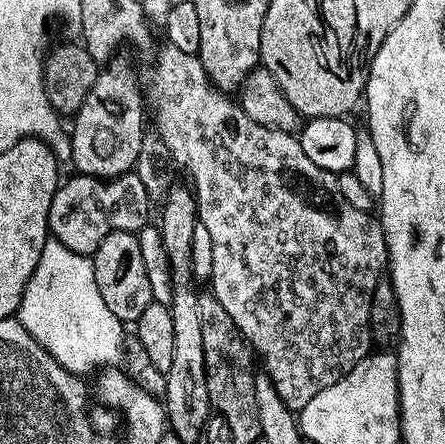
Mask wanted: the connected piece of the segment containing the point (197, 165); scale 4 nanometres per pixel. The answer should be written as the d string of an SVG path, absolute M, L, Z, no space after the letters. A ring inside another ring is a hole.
M169 42L163 43L163 48L152 56L152 62L157 64L155 68L149 65L148 72L154 75L154 84L145 81L144 96L148 100L154 96L154 100L149 104L150 108L158 106L152 110L152 128L157 136L163 140L164 145L170 151L171 161L177 167L182 167L186 171L186 176L192 183L194 201L198 204L198 224L206 231L206 236L210 239L210 284L212 295L218 300L224 310L228 310L228 318L236 322L236 326L242 331L242 339L245 340L251 349L262 359L264 375L270 379L272 386L276 386L276 394L290 407L291 410L301 410L320 394L320 390L328 390L332 382L340 382L356 362L360 362L364 357L370 355L372 351L372 341L370 339L370 323L368 322L368 306L372 302L372 290L384 269L388 264L386 255L386 239L382 233L381 223L377 219L373 220L373 215L364 210L356 210L338 185L338 178L335 173L321 164L312 162L308 154L300 146L298 136L293 132L281 132L272 130L268 126L260 126L260 122L252 122L248 114L237 103L234 104L229 95L219 92L217 88L211 85L208 74L205 76L190 76L190 58L192 54L182 56L184 50L176 50ZM170 124L186 124L186 128L170 128Z

